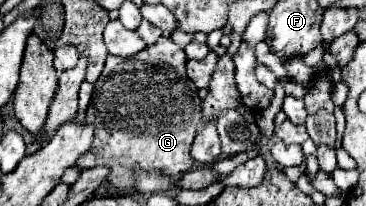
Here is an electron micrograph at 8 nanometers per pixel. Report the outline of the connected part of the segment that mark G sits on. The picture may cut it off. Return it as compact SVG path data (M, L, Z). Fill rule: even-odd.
M162 36L154 46L148 46L130 58L108 56L104 72L94 84L94 94L84 120L84 124L90 122L90 126L94 126L94 142L92 148L78 158L76 168L84 170L92 166L110 166L108 182L120 190L134 187L135 166L142 170L162 170L162 174L170 174L170 178L180 176L194 166L194 160L190 158L190 146L200 128L200 118L202 108L198 88L186 76L186 54L176 42Z

